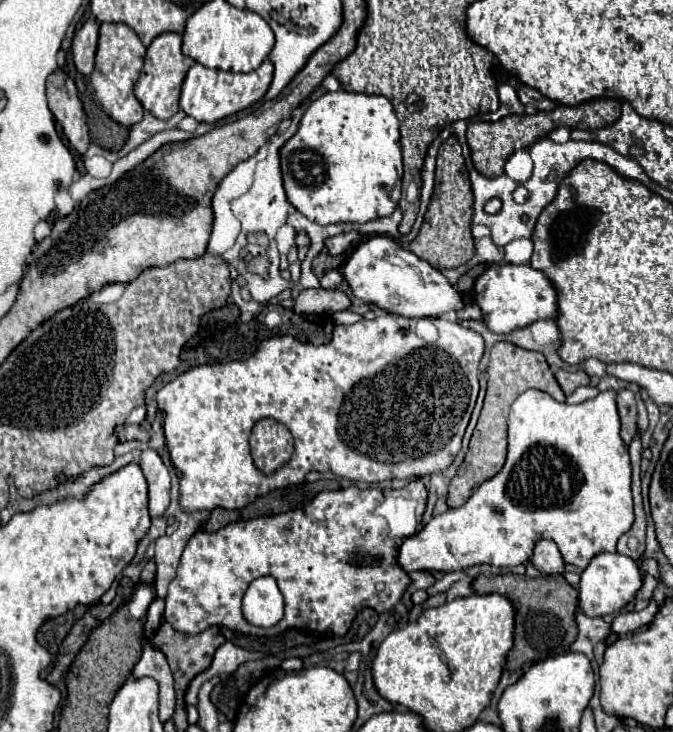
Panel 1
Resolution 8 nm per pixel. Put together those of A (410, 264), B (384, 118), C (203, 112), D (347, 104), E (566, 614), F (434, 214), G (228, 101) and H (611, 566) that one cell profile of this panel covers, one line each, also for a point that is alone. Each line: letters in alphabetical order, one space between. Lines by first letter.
A
B D
C G
E
F
H

